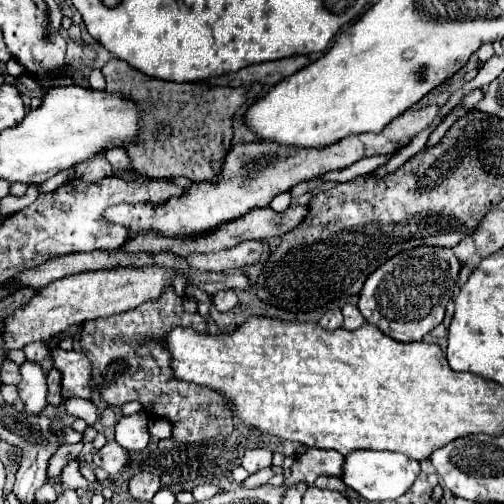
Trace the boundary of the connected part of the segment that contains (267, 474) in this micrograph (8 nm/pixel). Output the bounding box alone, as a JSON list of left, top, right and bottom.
[244,468,274,488]

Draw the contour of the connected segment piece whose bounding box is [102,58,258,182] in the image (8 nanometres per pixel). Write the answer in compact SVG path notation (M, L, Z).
M112 58L102 74L106 78L106 92L120 92L120 96L132 98L140 108L140 140L136 144L124 144L132 168L148 178L176 178L210 180L222 164L222 156L230 150L234 136L232 118L236 110L256 96L256 88L230 88L230 86L206 86L206 84L178 84L164 82L142 74L124 60Z

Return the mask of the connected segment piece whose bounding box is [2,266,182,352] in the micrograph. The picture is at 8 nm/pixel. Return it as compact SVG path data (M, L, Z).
M148 266L148 268L116 268L116 270L102 270L102 272L82 272L78 276L54 280L46 288L38 290L28 304L18 308L18 312L6 318L6 324L2 324L4 352L14 348L16 350L24 348L26 344L36 340L46 342L52 336L64 332L68 326L78 326L94 318L106 318L106 316L132 310L142 302L158 298L166 286L172 286L172 280L176 274L182 274L182 272L176 272L176 270L170 272L164 268Z

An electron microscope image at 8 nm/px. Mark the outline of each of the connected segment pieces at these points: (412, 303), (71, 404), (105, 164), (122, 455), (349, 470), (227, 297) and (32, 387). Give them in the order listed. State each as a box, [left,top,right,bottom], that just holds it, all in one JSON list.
[[358,246,462,342],[66,398,98,426],[76,156,113,182],[94,442,130,476],[342,452,420,502],[214,290,238,312],[18,362,46,414]]

